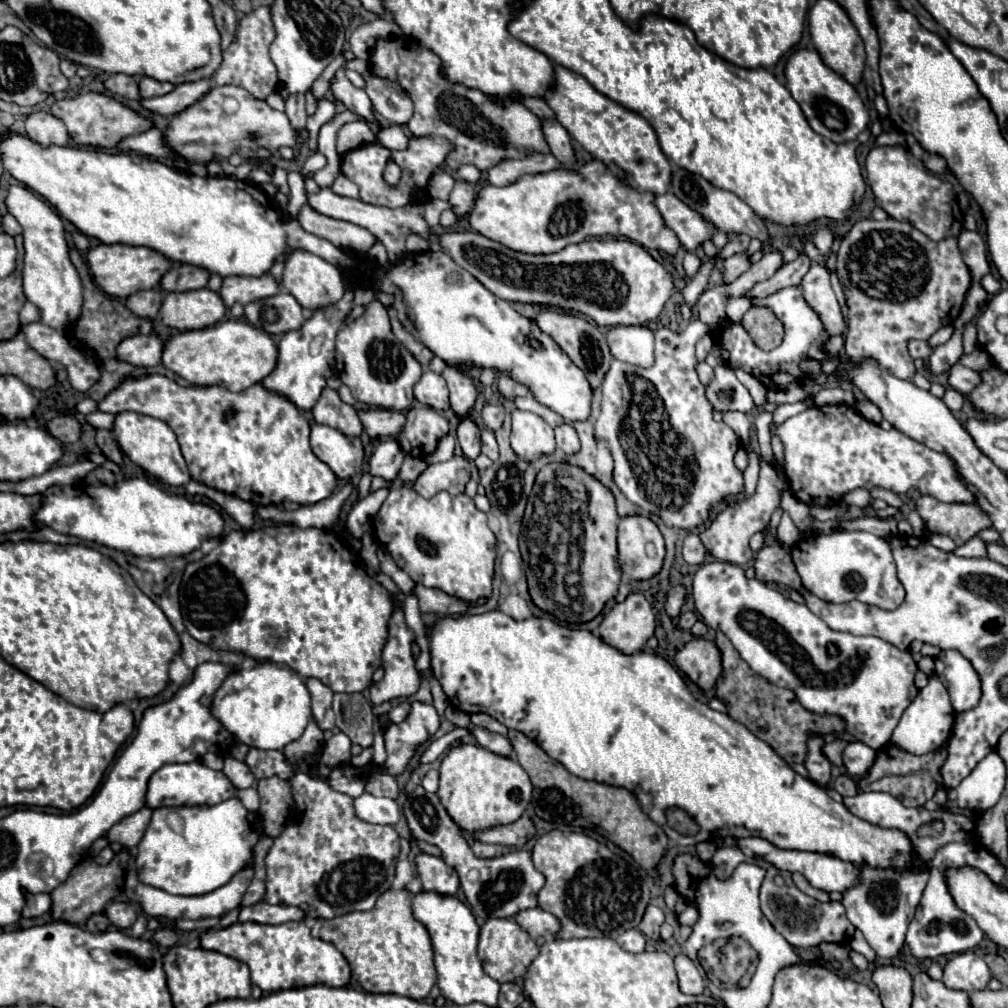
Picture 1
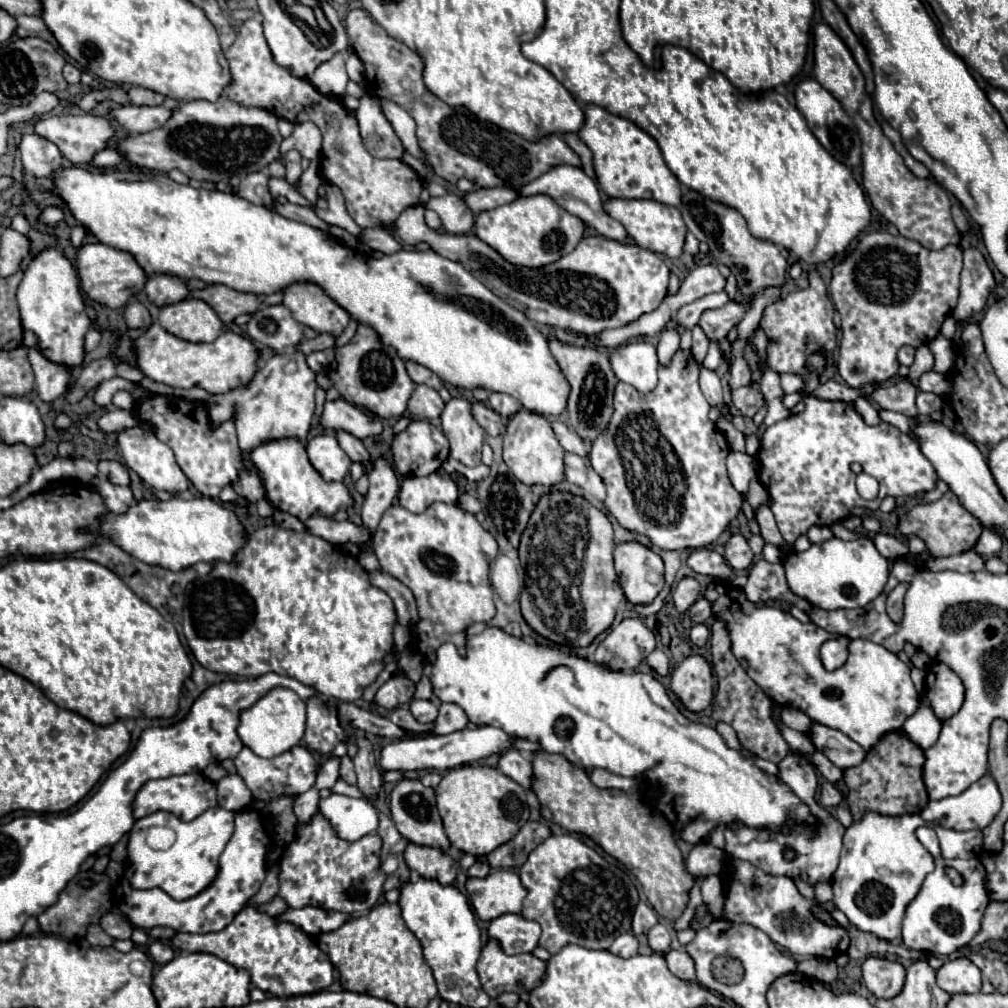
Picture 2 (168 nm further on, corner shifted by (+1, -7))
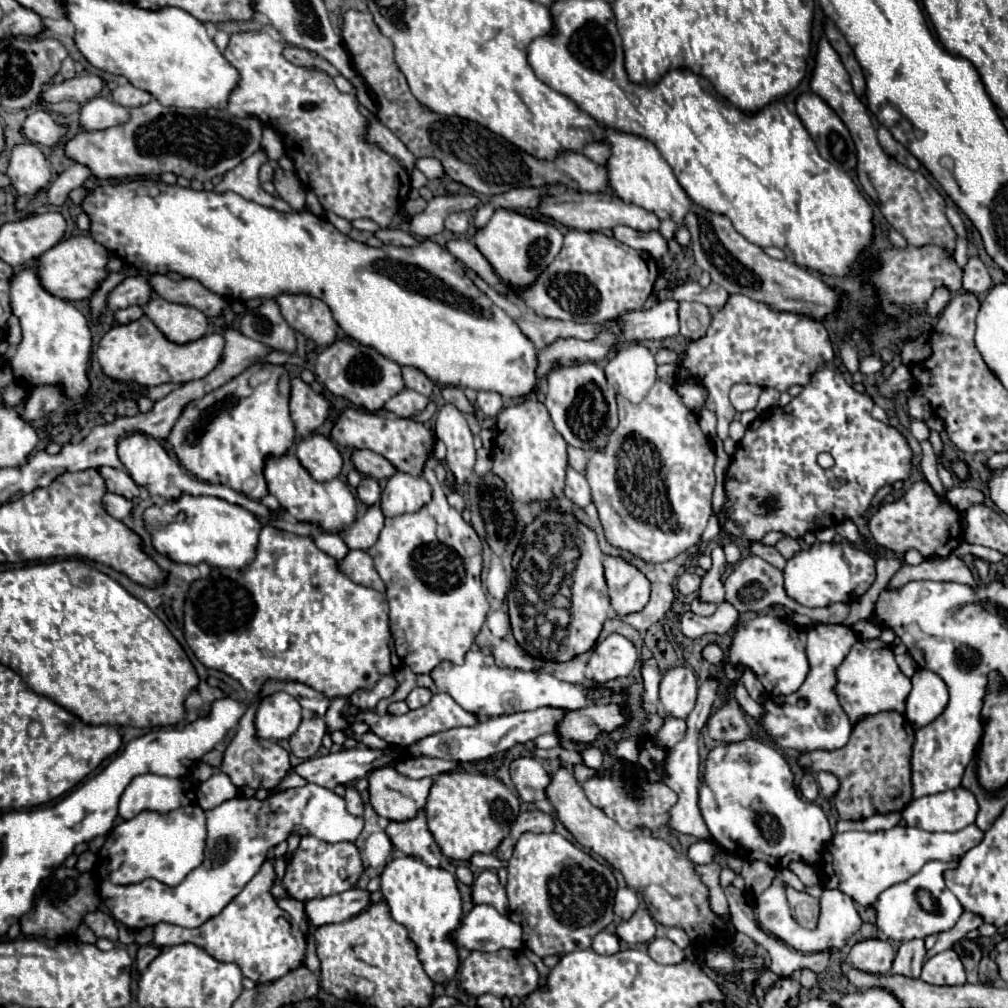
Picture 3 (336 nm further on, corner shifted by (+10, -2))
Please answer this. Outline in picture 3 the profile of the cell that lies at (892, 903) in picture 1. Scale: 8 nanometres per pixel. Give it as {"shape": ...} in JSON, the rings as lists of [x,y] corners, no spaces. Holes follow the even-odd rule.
{"shape":[[[970,824],[958,832],[926,832],[912,826],[894,826],[878,832],[844,832],[836,834],[824,850],[822,876],[824,888],[840,890],[864,908],[874,908],[878,894],[898,882],[906,882],[930,860],[960,860],[970,848],[982,840],[982,832],[976,824]]]}

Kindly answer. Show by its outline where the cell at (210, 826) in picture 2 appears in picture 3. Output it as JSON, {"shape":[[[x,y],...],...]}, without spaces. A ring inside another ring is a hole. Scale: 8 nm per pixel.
{"shape":[[[190,804],[168,814],[144,810],[132,820],[120,822],[100,850],[98,872],[114,884],[136,884],[154,878],[168,888],[178,886],[204,860],[206,848],[206,812]]]}

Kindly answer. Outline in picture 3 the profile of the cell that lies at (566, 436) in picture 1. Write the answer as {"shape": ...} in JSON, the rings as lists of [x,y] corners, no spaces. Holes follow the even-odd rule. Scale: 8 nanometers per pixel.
{"shape":[[[568,466],[566,470],[566,486],[564,486],[564,494],[578,506],[586,506],[590,502],[590,486],[584,478],[584,474],[576,472],[572,466]]]}

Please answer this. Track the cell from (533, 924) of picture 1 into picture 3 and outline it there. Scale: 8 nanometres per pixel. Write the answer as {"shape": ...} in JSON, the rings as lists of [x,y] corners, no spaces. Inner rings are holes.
{"shape":[[[480,904],[462,918],[462,926],[452,934],[458,946],[468,950],[496,952],[502,948],[522,948],[522,926],[498,914],[494,906]]]}

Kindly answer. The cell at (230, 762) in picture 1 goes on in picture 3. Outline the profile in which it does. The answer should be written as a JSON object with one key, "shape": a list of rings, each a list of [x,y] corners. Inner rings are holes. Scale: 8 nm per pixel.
{"shape":[[[216,772],[212,774],[206,782],[202,782],[198,786],[198,792],[196,792],[196,802],[204,808],[204,810],[210,810],[210,808],[216,808],[220,806],[222,802],[226,800],[232,800],[238,796],[238,788],[230,782],[230,778],[224,774],[224,772]]]}

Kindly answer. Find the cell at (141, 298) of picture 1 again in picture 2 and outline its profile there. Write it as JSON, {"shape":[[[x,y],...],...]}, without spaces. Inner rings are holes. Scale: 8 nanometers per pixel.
{"shape":[[[139,301],[129,303],[125,307],[123,317],[125,317],[125,323],[127,323],[129,329],[147,329],[151,325],[151,315],[145,309],[145,305],[141,305]]]}

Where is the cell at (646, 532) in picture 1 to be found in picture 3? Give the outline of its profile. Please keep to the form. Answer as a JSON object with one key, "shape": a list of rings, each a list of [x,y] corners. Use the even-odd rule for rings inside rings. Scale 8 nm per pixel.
{"shape":[[[622,556],[604,558],[604,576],[608,582],[610,602],[618,616],[642,610],[650,598],[650,580]]]}

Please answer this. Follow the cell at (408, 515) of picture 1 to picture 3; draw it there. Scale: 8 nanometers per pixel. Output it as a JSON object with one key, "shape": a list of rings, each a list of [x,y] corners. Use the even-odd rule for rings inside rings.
{"shape":[[[432,454],[422,472],[432,486],[432,500],[418,512],[386,518],[378,542],[366,550],[374,560],[374,568],[386,584],[386,596],[390,602],[390,630],[394,636],[396,652],[400,660],[412,668],[414,674],[428,674],[442,660],[462,664],[464,654],[466,650],[470,650],[488,612],[488,600],[480,582],[482,542],[476,530],[468,522],[464,522],[460,512],[456,512],[446,502],[446,496],[438,485],[435,474],[436,464],[438,462]]]}

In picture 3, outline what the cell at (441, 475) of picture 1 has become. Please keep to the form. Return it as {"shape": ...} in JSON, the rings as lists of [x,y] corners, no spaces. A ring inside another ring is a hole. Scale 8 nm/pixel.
{"shape":[[[396,472],[388,478],[382,492],[382,512],[384,516],[398,516],[406,512],[418,512],[432,498],[432,486],[424,476],[410,476],[406,472]]]}

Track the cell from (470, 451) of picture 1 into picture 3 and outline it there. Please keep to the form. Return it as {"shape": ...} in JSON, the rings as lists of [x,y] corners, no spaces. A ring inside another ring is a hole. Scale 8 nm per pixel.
{"shape":[[[444,404],[436,414],[436,438],[446,444],[446,464],[462,484],[474,470],[476,448],[464,414],[454,404]]]}

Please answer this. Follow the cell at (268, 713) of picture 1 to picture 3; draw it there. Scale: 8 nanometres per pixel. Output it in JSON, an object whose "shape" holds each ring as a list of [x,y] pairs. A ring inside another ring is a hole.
{"shape":[[[274,692],[264,698],[256,710],[256,736],[264,740],[290,738],[302,720],[302,708],[288,692]]]}

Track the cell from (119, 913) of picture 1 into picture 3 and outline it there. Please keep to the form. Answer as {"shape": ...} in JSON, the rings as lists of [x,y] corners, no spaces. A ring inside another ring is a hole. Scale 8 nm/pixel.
{"shape":[[[102,910],[90,912],[84,916],[84,922],[90,926],[90,930],[94,930],[98,938],[108,938],[112,942],[118,940],[118,926],[108,912],[102,912]]]}

